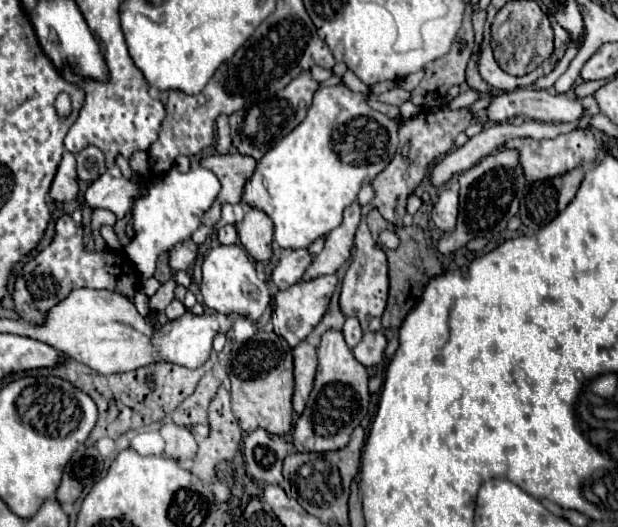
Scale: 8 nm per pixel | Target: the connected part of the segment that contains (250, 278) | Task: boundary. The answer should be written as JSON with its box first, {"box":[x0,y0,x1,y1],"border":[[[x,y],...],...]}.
{"box":[200,244,270,320],"border":[[[218,244],[210,248],[210,252],[204,258],[202,272],[204,272],[204,278],[202,278],[200,292],[208,308],[220,314],[242,314],[250,320],[258,320],[260,314],[270,306],[270,290],[266,288],[266,282],[258,278],[256,268],[242,246]]]}

